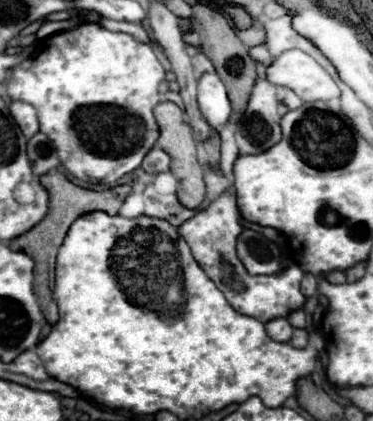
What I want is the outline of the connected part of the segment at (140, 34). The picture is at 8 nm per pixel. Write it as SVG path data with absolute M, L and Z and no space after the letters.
M101 19L99 25L103 25L105 29L109 31L121 31L121 33L129 33L131 37L135 37L137 41L141 43L149 43L149 35L147 31L141 27L141 25L135 25L135 23L127 23L127 21L113 21L113 19Z

